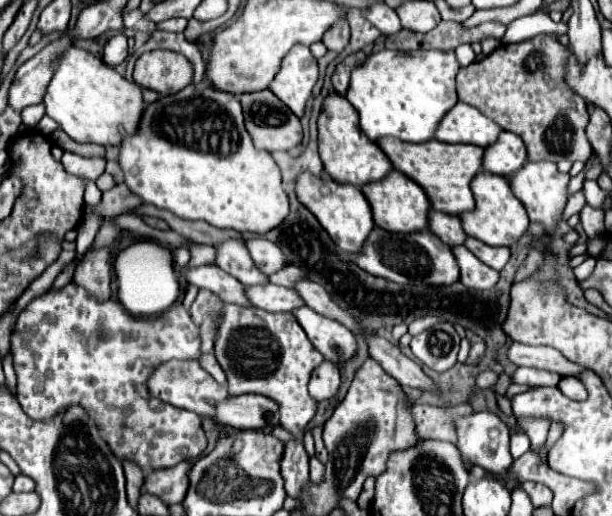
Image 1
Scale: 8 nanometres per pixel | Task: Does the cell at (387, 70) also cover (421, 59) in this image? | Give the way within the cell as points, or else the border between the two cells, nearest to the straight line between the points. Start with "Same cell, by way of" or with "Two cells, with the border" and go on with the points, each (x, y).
Same cell, by way of (404, 70)

